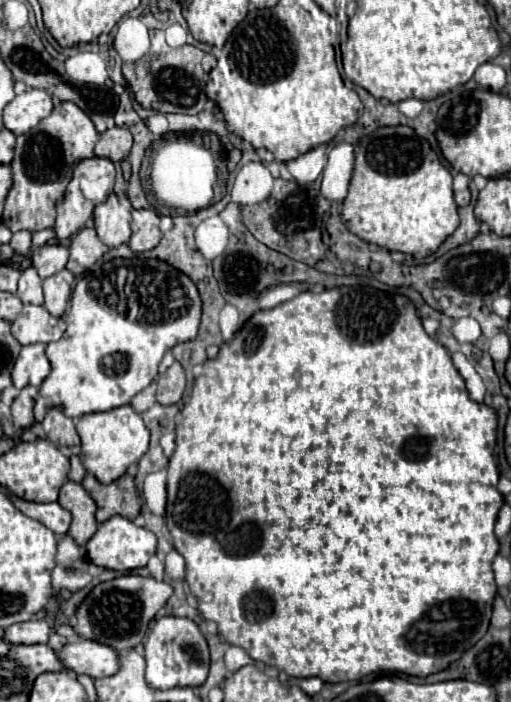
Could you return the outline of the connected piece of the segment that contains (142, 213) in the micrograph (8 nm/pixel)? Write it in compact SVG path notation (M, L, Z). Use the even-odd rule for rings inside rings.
M132 210L132 238L128 246L134 252L152 250L162 234L158 230L158 214L154 210Z

